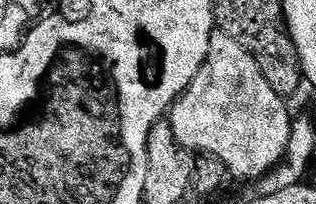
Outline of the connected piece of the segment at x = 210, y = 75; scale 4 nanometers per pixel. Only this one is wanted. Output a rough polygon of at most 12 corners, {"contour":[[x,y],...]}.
{"contour":[[214,30],[168,112],[175,141],[230,176],[284,160],[286,100]]}

